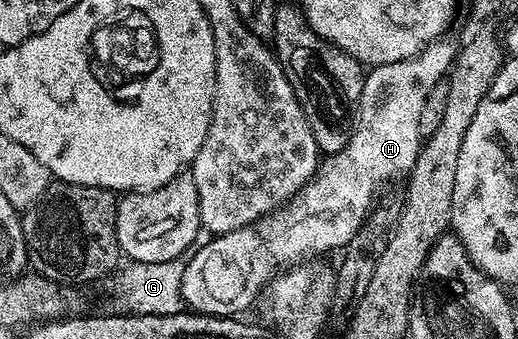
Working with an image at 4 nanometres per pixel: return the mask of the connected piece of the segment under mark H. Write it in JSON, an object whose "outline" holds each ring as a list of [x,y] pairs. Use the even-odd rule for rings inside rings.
{"outline":[[[445,36],[436,38],[412,58],[371,67],[364,75],[362,96],[354,114],[352,135],[346,148],[342,148],[342,152],[325,157],[316,175],[289,202],[260,219],[258,228],[255,225],[243,226],[234,232],[209,237],[205,246],[197,245],[185,261],[182,272],[183,305],[189,311],[211,314],[214,318],[243,315],[243,310],[250,309],[252,301],[255,303],[261,297],[261,291],[272,281],[277,271],[284,272],[324,256],[320,254],[328,254],[331,250],[340,252],[347,248],[350,240],[354,240],[354,236],[364,227],[369,214],[377,205],[376,193],[387,182],[392,182],[395,178],[403,179],[414,168],[414,160],[422,145],[419,125],[426,96],[434,91],[439,82],[447,79],[457,53],[458,42],[451,36]]]}

